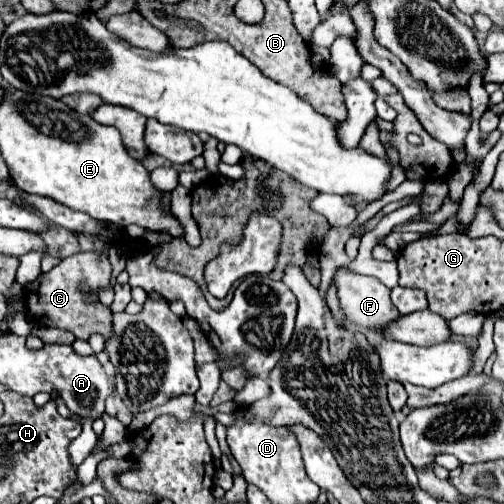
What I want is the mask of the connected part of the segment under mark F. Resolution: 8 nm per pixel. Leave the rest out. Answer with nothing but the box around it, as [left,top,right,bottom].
[334,267,400,333]

